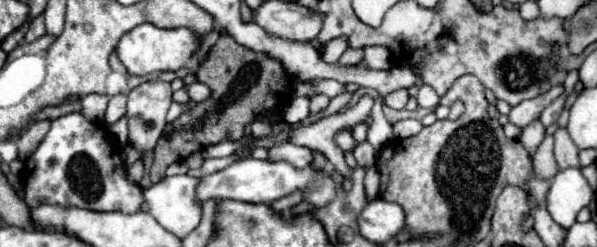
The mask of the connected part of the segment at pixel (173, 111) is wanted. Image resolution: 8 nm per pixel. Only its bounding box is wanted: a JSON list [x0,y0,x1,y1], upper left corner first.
[167,100,195,124]

